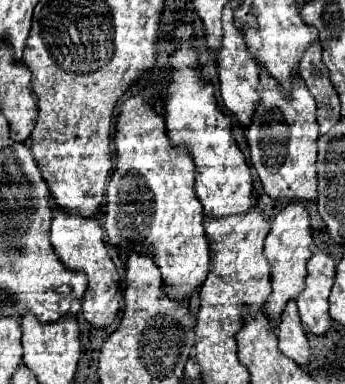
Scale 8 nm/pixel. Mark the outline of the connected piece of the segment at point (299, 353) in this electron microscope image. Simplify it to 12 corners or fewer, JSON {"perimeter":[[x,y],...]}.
{"perimeter":[[294,300],[282,310],[278,348],[300,366],[310,346]]}

